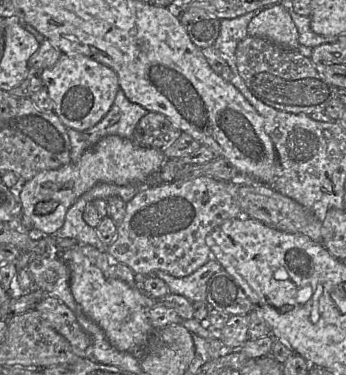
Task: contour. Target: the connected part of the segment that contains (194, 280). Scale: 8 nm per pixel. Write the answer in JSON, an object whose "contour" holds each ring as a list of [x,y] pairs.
{"contour":[[[211,258],[202,267],[186,277],[176,278],[162,271],[155,272],[154,275],[166,283],[169,293],[184,296],[192,303],[206,302],[207,283],[212,275],[221,269],[220,263]]]}

